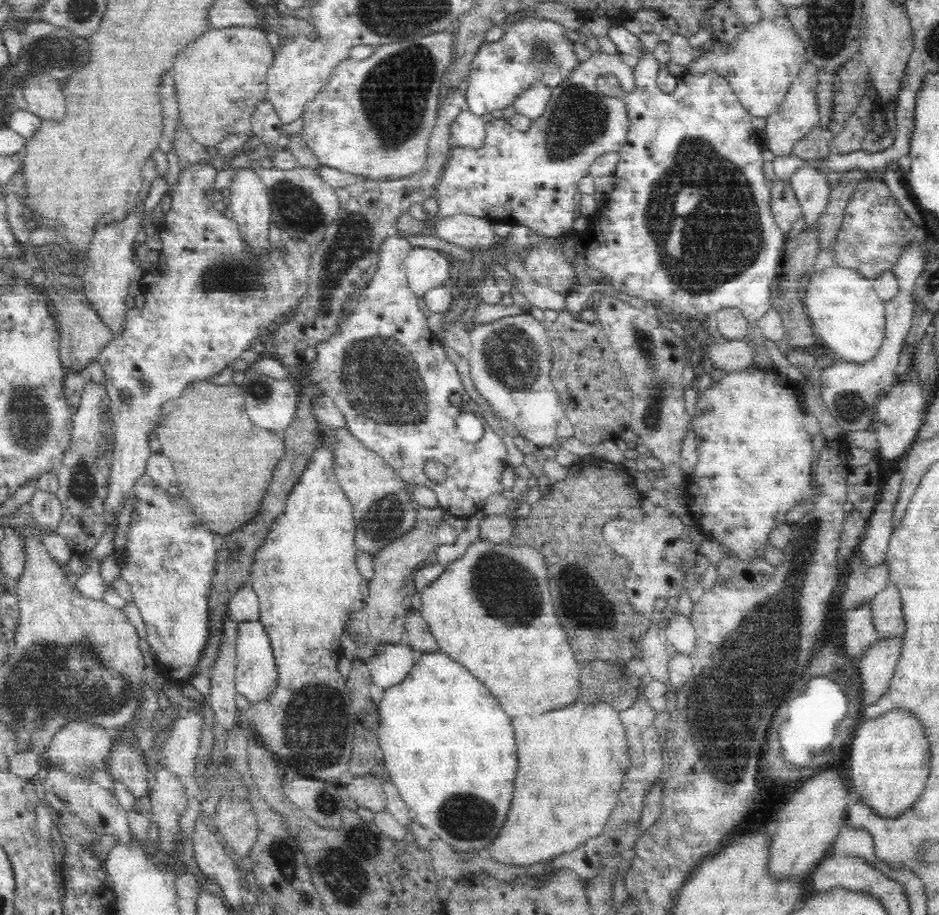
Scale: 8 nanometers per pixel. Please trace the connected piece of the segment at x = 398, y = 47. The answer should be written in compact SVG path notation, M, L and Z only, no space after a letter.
M442 28L412 40L383 44L363 60L349 56L339 62L328 82L302 106L300 112L302 128L299 134L308 143L317 164L362 176L366 181L402 179L418 174L424 168L429 139L437 124L436 88L440 88L440 78L453 60L455 38L455 29Z

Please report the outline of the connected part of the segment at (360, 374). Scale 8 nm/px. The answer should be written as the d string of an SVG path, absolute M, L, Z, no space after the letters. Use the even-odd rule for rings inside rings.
M386 237L382 241L376 252L376 268L370 282L360 290L348 291L346 300L340 304L340 314L331 334L313 345L315 356L310 363L302 361L291 367L268 353L261 355L252 364L244 364L242 371L244 374L263 374L297 388L307 385L318 388L342 411L354 436L390 463L410 487L432 489L445 511L467 518L483 508L490 494L506 491L501 480L508 468L507 446L487 421L483 422L485 432L478 442L466 442L456 432L456 416L464 410L470 410L468 394L458 392L464 388L460 384L455 365L439 344L436 334L427 326L427 318L418 307L419 296L409 287L405 258L410 249L398 237ZM452 394L460 396L458 404L450 400ZM428 459L436 459L448 469L442 483L430 481L424 474L423 468Z

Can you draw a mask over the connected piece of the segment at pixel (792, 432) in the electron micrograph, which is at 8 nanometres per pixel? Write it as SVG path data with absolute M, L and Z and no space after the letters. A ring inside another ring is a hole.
M780 368L757 369L754 372L748 370L740 370L738 372L731 372L722 375L720 380L714 382L711 388L708 388L698 398L697 408L699 415L692 421L692 430L696 434L697 441L697 457L696 467L694 473L688 476L688 483L690 485L688 491L694 496L694 502L690 502L689 510L693 513L694 520L704 526L706 530L711 532L711 538L717 540L719 543L724 543L730 548L728 555L736 554L740 558L762 558L758 552L758 548L766 543L766 532L770 526L780 524L785 513L792 509L795 505L804 500L811 500L812 490L810 490L810 476L812 471L812 436L806 431L804 427L804 416L807 414L804 400L802 400L802 385L798 380L792 380L788 374L785 374Z

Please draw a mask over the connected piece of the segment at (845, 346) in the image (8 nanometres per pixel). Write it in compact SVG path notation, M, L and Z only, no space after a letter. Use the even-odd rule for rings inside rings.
M837 262L820 268L813 266L803 274L798 291L800 291L800 303L810 320L814 335L819 342L831 347L835 351L835 356L841 361L866 363L879 352L884 339L885 301L876 292L872 276L864 276L857 268L842 266Z

